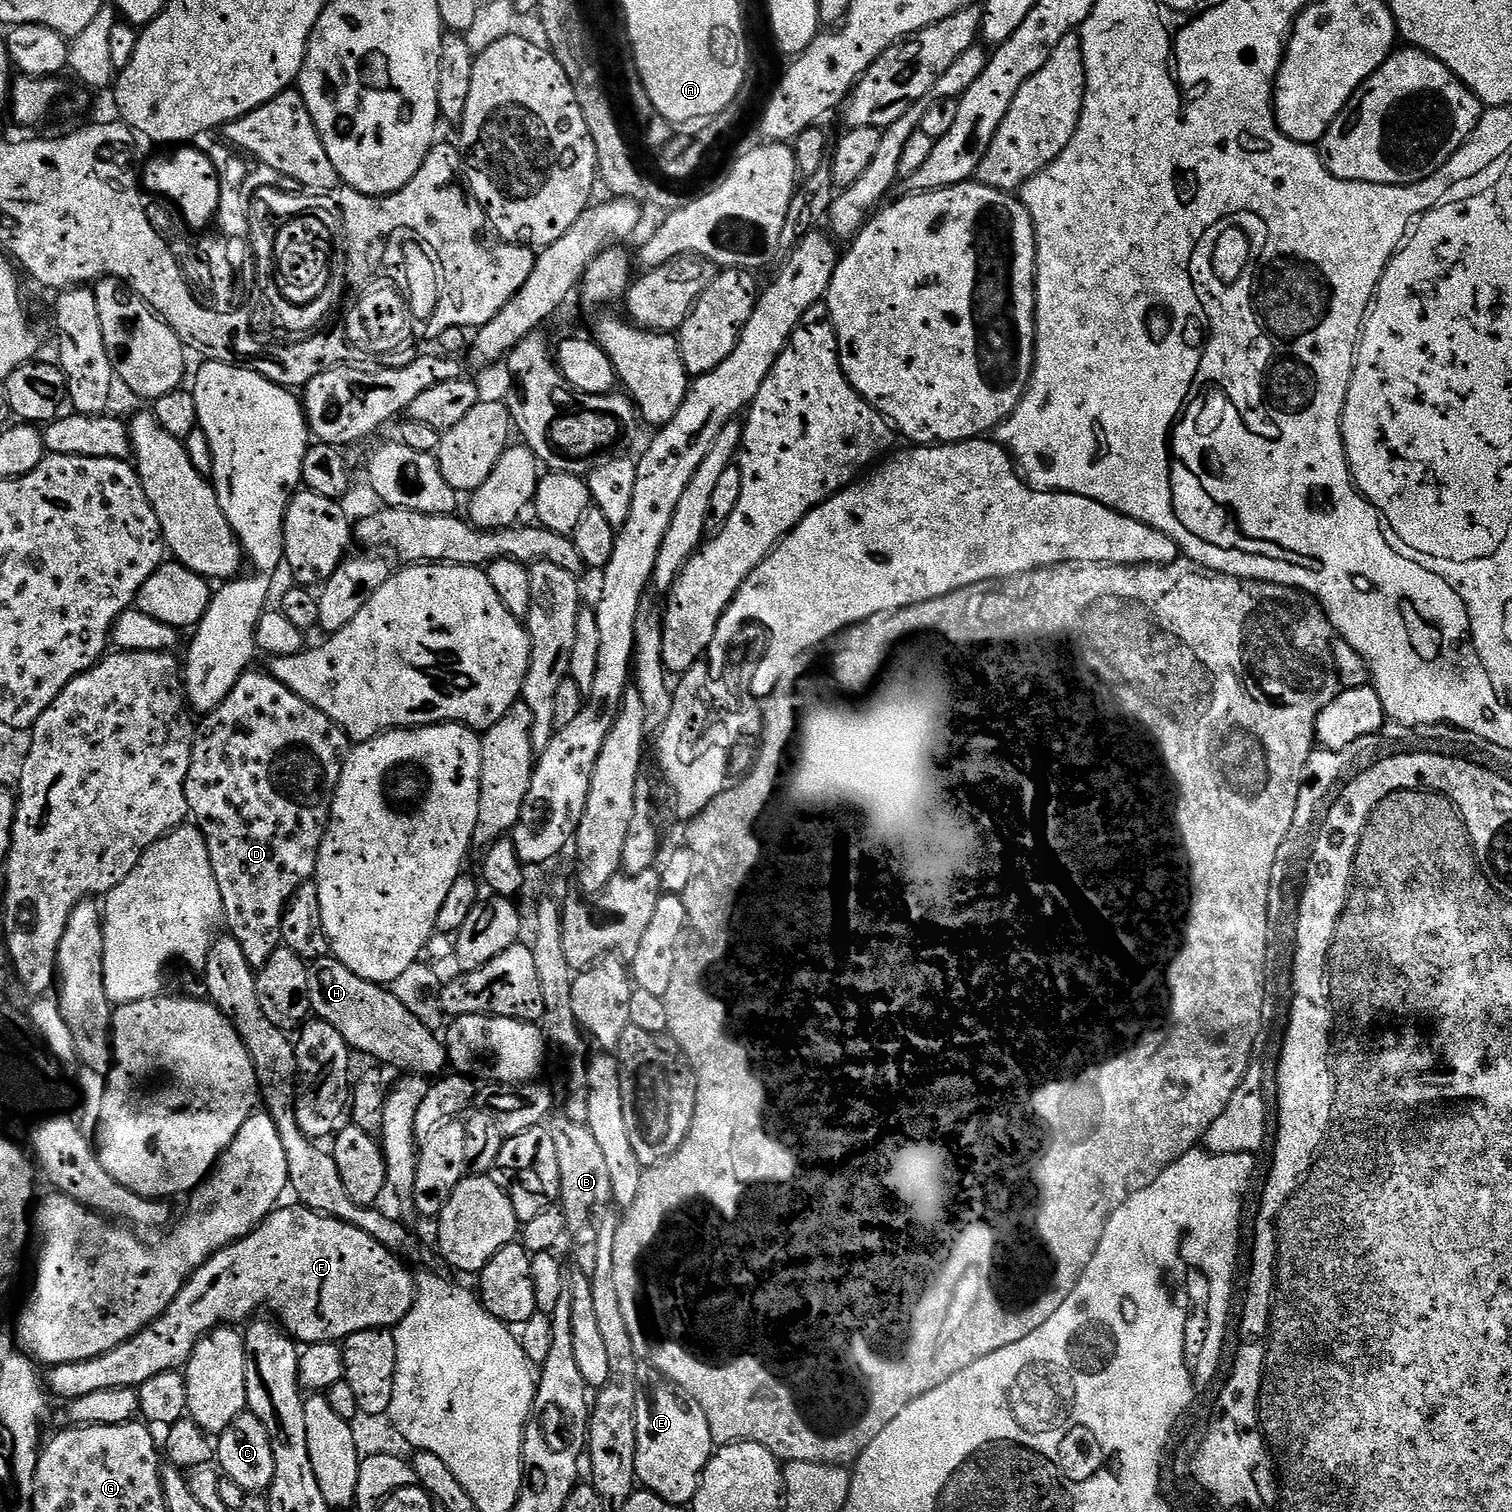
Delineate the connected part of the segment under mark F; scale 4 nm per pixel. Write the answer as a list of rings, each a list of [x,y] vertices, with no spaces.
[[[303,1206],[284,1207],[277,1207],[248,1236],[214,1253],[198,1271],[188,1277],[164,1313],[139,1334],[122,1342],[122,1346],[114,1346],[114,1350],[93,1360],[51,1365],[46,1372],[47,1391],[55,1399],[57,1396],[63,1402],[71,1402],[86,1398],[86,1394],[94,1394],[94,1390],[138,1390],[142,1382],[158,1374],[183,1369],[203,1336],[221,1325],[240,1326],[240,1323],[243,1325],[251,1321],[259,1313],[256,1311],[260,1307],[277,1312],[280,1315],[280,1327],[304,1346],[343,1342],[350,1334],[371,1328],[392,1330],[402,1322],[402,1318],[406,1318],[406,1314],[410,1314],[416,1297],[416,1282],[413,1273],[408,1273],[407,1266],[400,1261],[403,1259],[397,1253],[344,1220],[323,1216]]]

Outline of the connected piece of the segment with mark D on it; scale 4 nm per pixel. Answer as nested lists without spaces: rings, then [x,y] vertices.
[[[249,670],[244,673],[242,678],[238,678],[234,690],[230,690],[228,697],[213,712],[207,713],[201,719],[204,720],[201,724],[199,721],[198,735],[192,741],[192,761],[190,762],[190,770],[186,774],[186,786],[184,787],[191,819],[194,821],[195,827],[199,828],[201,834],[204,835],[204,841],[208,847],[210,866],[214,870],[214,878],[218,882],[218,890],[222,894],[223,919],[226,924],[228,920],[227,931],[240,943],[242,951],[245,952],[246,958],[254,970],[260,969],[270,958],[272,951],[281,943],[280,923],[288,900],[296,893],[298,886],[309,883],[315,877],[318,854],[324,841],[324,832],[328,828],[328,817],[332,814],[332,795],[336,792],[340,781],[340,771],[344,765],[344,757],[350,748],[348,735],[345,734],[343,728],[339,728],[330,718],[326,718],[326,714],[322,714],[322,710],[318,710],[314,706],[310,706],[310,702],[298,698],[298,694],[294,694],[289,688],[282,686],[282,682],[275,680],[267,671],[256,671]]]

